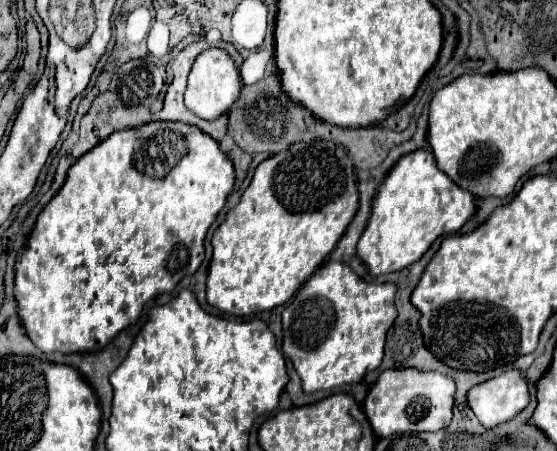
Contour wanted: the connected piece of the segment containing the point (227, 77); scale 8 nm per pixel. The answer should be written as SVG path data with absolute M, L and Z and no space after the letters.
M207 48L197 56L191 68L189 84L185 90L185 106L203 120L215 120L221 114L225 114L231 108L231 104L239 98L241 86L243 86L241 76L239 70L235 68L233 58L221 48Z

